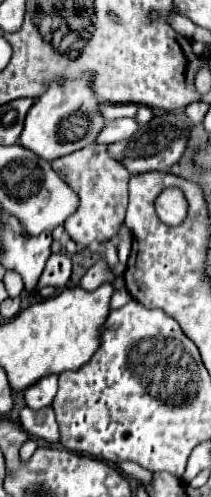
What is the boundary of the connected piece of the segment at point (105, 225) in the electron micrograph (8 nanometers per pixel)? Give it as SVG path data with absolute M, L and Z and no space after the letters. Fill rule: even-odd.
M87 145L67 157L53 161L53 171L79 195L79 209L63 223L67 235L79 245L89 247L93 241L111 241L119 235L125 221L129 171L107 151L107 145Z

